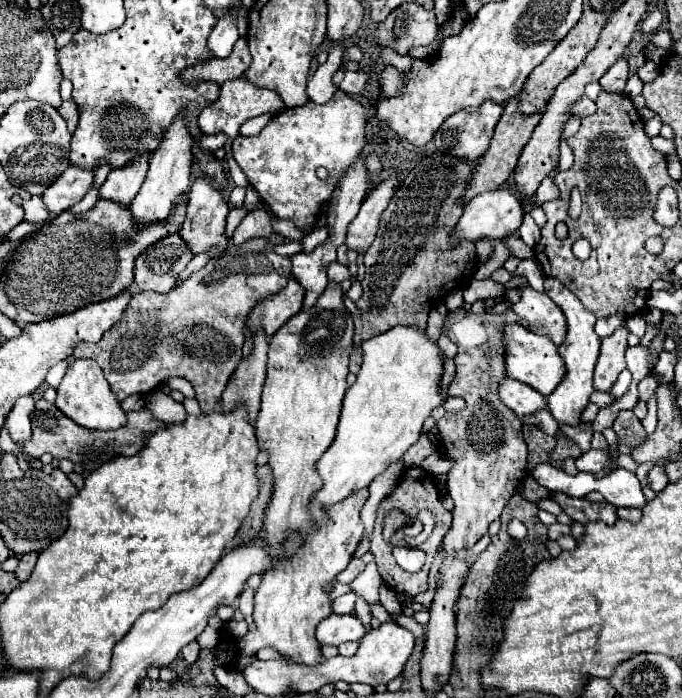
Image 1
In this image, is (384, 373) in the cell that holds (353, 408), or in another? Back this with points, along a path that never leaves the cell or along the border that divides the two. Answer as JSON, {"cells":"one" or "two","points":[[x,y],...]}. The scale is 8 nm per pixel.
{"cells":"one","points":[[375,395]]}

